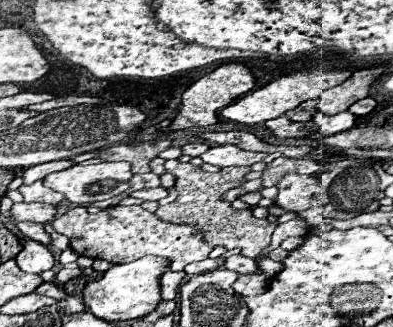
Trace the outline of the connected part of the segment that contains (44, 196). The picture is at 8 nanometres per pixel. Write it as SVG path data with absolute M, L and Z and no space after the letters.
M42 180L30 184L30 186L20 186L20 192L24 196L24 202L44 202L44 204L52 204L52 206L58 206L64 196L60 196L58 192L46 188L42 184Z

